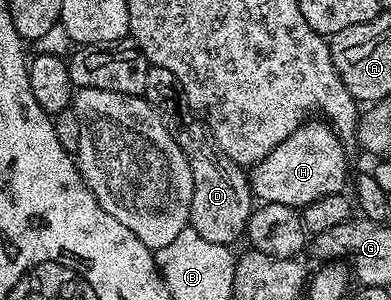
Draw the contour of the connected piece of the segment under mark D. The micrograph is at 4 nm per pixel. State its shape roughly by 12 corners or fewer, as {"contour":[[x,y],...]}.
{"contour":[[149,67],[147,99],[190,162],[190,227],[229,246],[254,211],[250,176],[216,144],[182,82]]}

